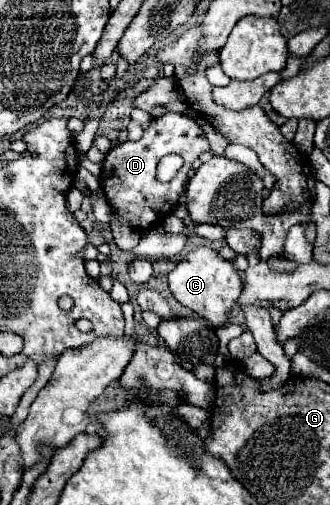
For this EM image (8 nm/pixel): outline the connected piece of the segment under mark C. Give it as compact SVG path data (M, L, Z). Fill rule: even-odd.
M196 247L192 253L188 253L188 257L182 259L176 265L176 269L168 275L168 283L178 303L182 303L214 327L224 327L224 323L230 317L230 309L238 299L238 293L242 293L242 281L238 277L234 263L222 259L210 247Z

